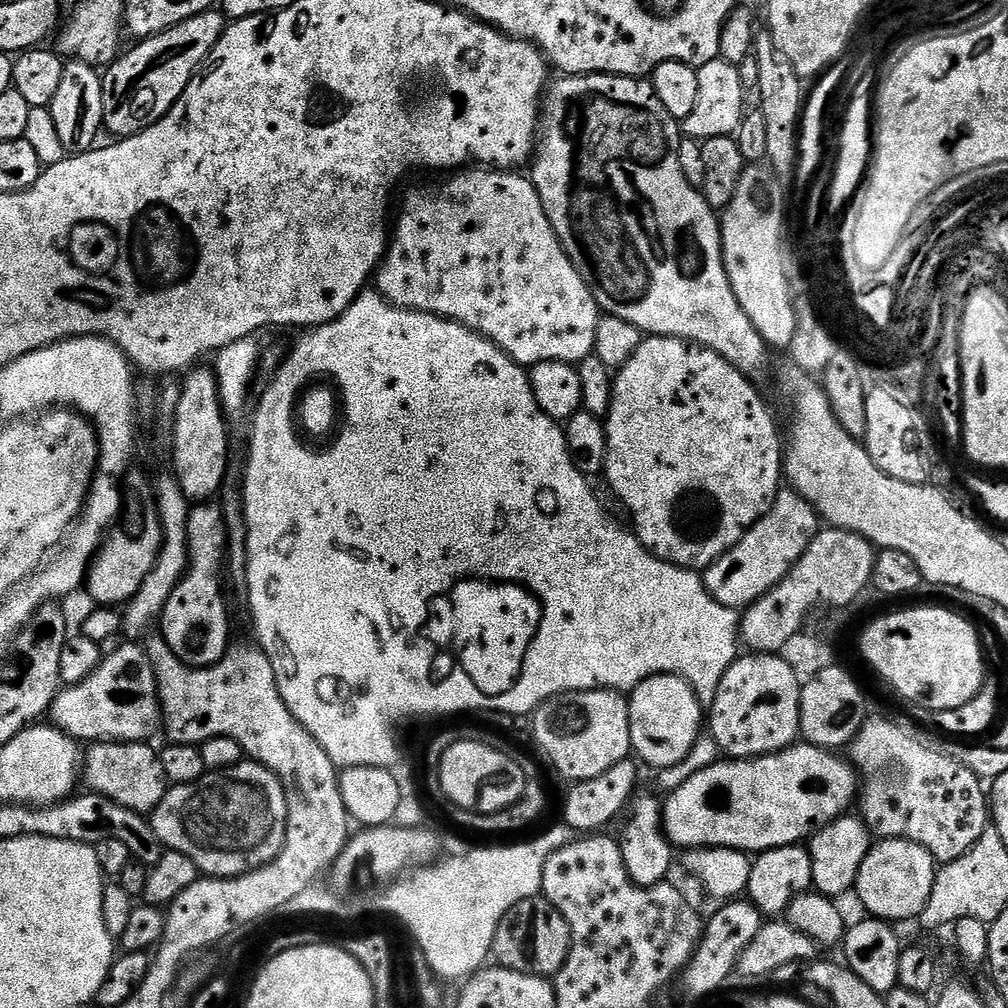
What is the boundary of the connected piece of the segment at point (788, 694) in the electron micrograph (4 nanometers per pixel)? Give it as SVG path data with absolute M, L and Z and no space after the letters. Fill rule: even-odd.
M779 654L744 655L728 667L718 686L718 694L710 706L710 734L721 753L729 757L770 756L797 743L801 686L794 670Z

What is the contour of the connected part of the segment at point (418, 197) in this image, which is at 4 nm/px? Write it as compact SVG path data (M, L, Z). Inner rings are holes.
M472 166L449 175L452 177L441 188L432 188L429 192L420 188L417 192L410 193L396 228L394 224L394 231L391 233L390 243L380 267L374 273L374 288L385 300L389 300L398 308L432 312L436 316L447 316L457 324L465 324L467 328L497 344L514 363L521 366L531 366L538 362L566 362L579 365L581 360L594 353L594 334L598 334L598 322L602 313L596 304L594 294L588 288L586 277L574 270L574 262L570 262L558 234L554 234L554 226L550 226L550 218L546 218L536 185L527 175L519 176L520 174L516 170L493 170L488 166Z

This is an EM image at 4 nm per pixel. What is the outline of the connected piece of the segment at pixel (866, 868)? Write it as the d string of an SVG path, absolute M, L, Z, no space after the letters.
M881 839L873 843L858 870L854 896L860 899L869 917L878 920L915 921L930 902L930 890L934 890L934 878L938 861L922 846L909 840Z

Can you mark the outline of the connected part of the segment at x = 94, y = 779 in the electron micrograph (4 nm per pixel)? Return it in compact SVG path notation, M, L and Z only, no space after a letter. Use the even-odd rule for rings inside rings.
M109 740L107 742L96 742L87 749L86 755L82 760L82 776L93 793L98 796L105 796L130 810L141 814L151 814L154 809L162 802L162 798L168 793L169 782L164 777L162 762L160 761L160 752L152 749L151 743L143 744L125 744L122 740Z

